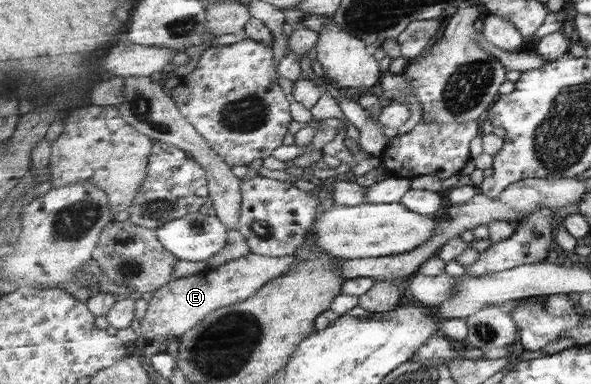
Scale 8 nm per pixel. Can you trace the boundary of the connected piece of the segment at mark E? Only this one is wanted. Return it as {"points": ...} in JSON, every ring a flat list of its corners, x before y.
{"points":[[250,253,244,258,231,260,216,268,208,268,196,275,174,279,151,294,140,334,148,342,155,342,166,336,180,339,192,328,200,325,210,313,237,302,244,302,253,297,265,284,283,277,297,260,296,255,274,258]]}

